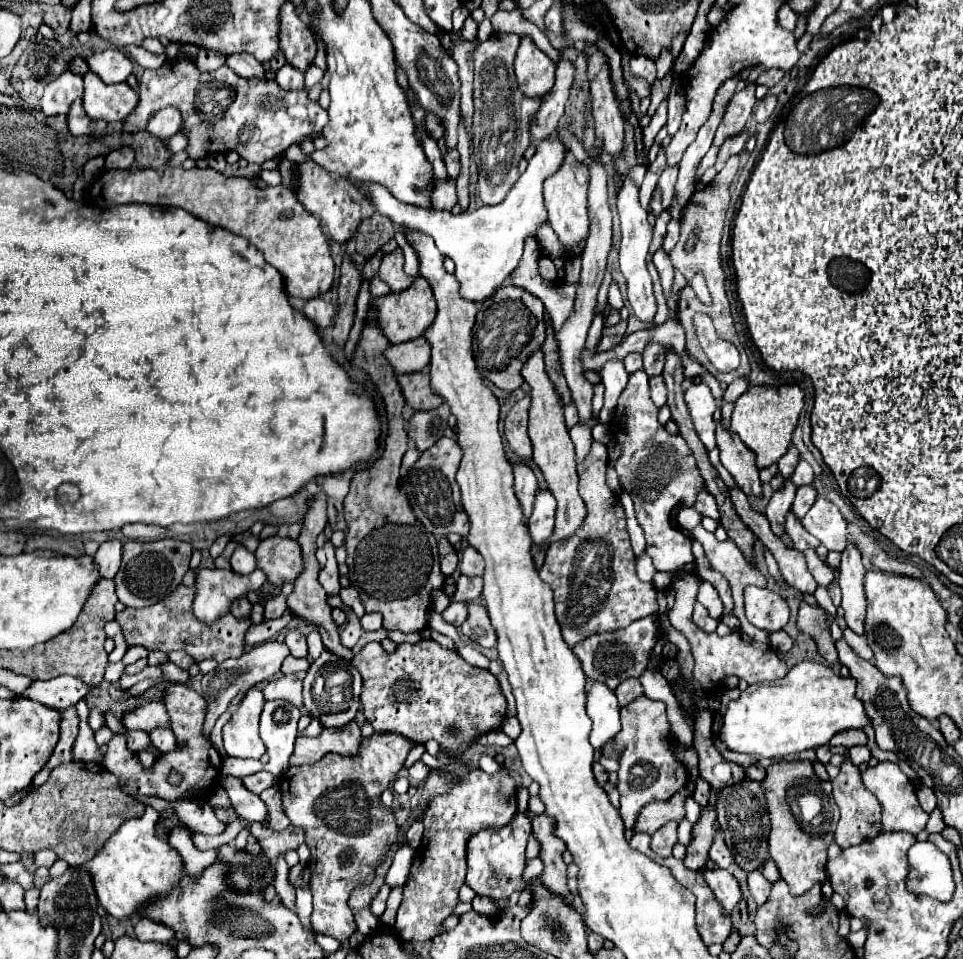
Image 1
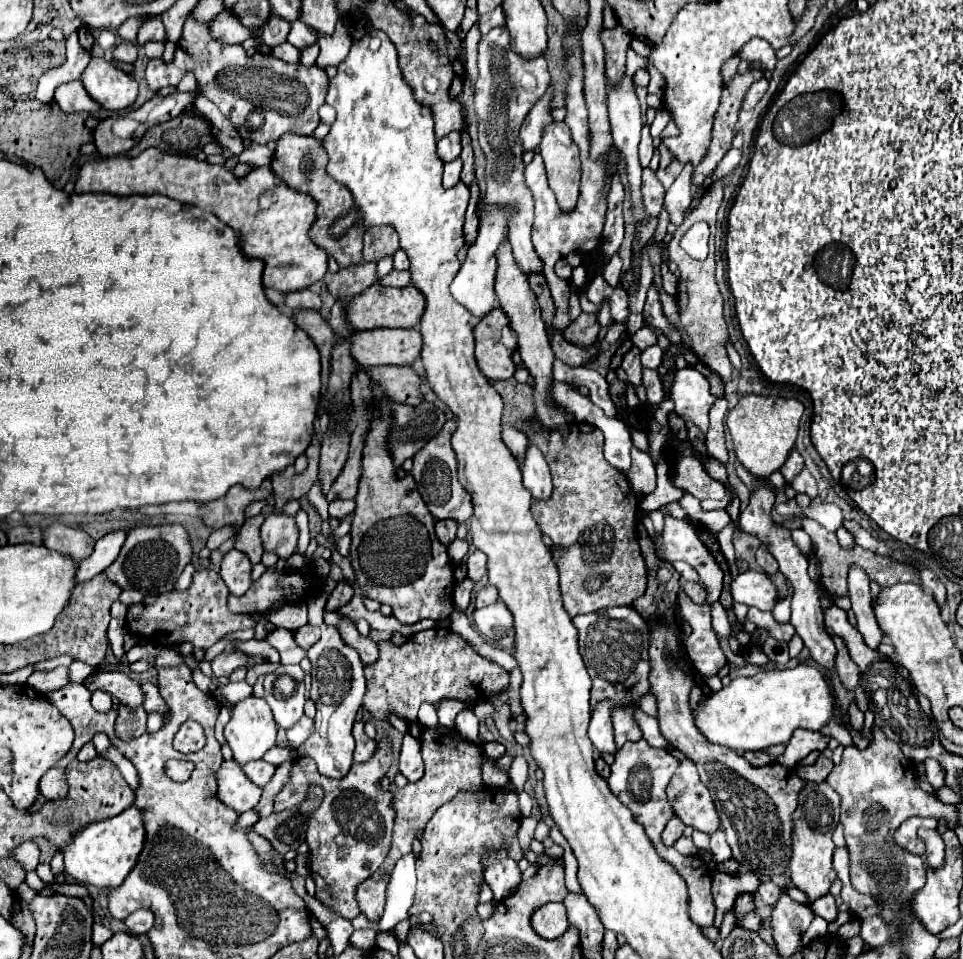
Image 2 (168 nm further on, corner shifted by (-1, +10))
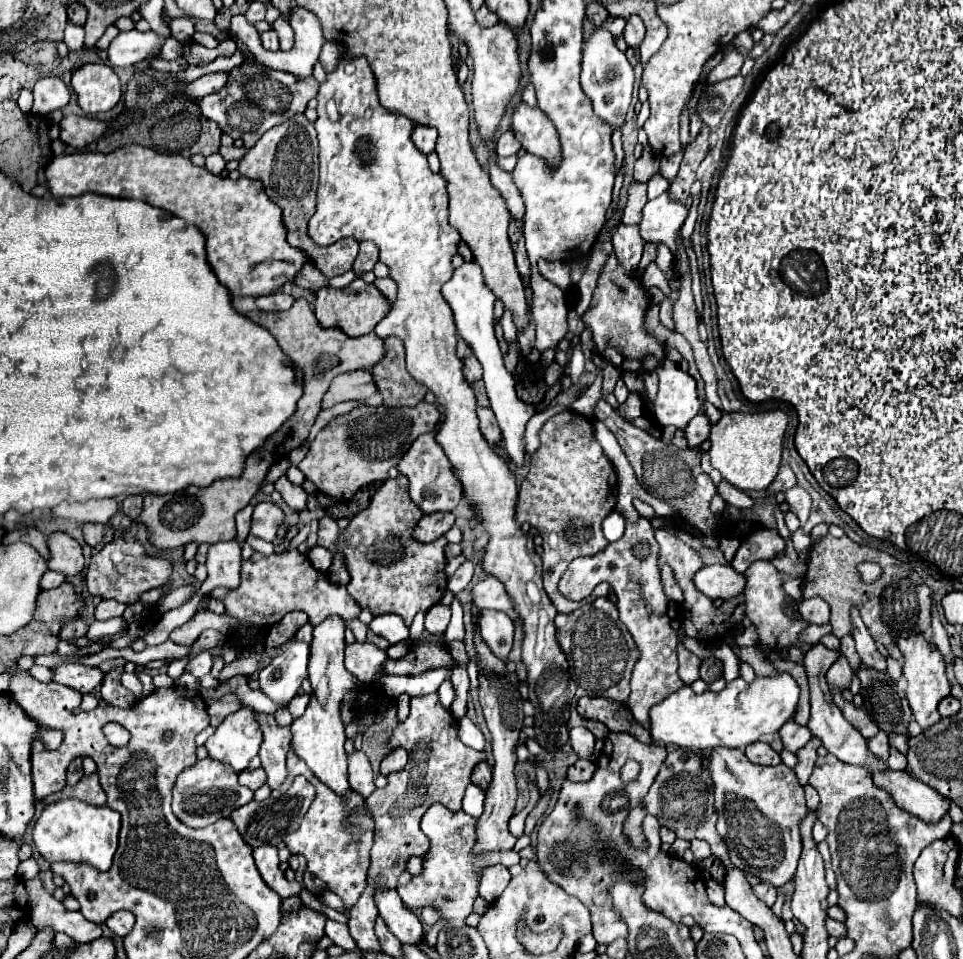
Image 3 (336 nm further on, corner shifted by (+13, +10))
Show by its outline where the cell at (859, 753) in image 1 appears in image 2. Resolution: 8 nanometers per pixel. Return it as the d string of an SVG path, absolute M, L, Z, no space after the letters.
M852 701L852 705L850 705L848 713L850 713L850 725L852 725L852 729L854 729L854 731L862 731L862 729L864 729L864 713L858 711L858 707L856 707L854 701Z

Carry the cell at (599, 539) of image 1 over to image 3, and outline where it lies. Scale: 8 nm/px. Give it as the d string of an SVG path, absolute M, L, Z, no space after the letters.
M564 411L548 419L540 431L540 439L542 447L530 457L530 471L518 491L516 521L520 525L534 525L540 533L544 591L558 613L572 613L598 597L606 597L610 591L608 583L600 583L586 601L574 603L558 593L558 581L572 559L598 553L608 545L602 535L602 519L616 505L616 469L594 437L594 423L574 411Z

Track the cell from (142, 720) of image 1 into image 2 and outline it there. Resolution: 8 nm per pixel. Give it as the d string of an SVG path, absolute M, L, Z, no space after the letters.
M100 671L94 677L84 679L84 685L90 691L102 689L108 691L114 699L118 699L122 705L128 705L128 709L136 709L136 705L144 705L144 691L142 685L128 677L126 673L118 673L118 671Z

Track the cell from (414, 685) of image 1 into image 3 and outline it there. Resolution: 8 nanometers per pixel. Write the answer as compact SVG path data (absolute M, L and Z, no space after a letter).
M412 643L404 659L400 661L388 659L384 663L384 669L388 673L398 673L398 675L422 675L424 671L436 667L454 667L454 659L450 657L450 651L438 645L416 645L416 643Z

